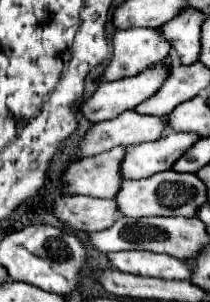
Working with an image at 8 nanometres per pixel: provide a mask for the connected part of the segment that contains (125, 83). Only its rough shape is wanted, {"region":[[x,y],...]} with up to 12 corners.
{"region":[[167,66],[101,82],[79,104],[89,122],[131,110],[165,78]]}

